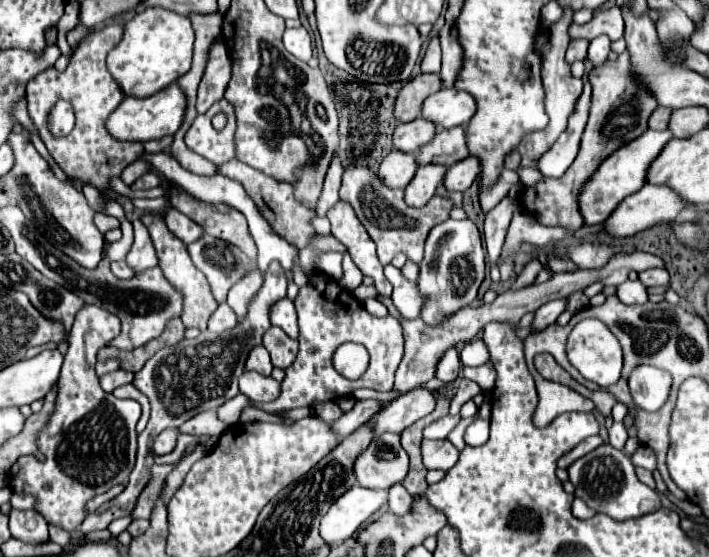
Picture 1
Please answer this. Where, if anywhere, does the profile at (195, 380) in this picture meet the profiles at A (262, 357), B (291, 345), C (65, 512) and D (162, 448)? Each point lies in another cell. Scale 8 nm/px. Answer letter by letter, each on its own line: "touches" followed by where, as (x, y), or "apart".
A: touches (248, 354)
B: touches (265, 332)
C: touches (135, 459)
D: touches (159, 434)

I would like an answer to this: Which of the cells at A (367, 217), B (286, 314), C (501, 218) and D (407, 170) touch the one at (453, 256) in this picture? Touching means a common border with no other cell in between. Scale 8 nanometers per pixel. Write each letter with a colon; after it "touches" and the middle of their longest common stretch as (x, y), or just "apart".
A: touches (427, 237)
B: apart
C: touches (484, 251)
D: apart

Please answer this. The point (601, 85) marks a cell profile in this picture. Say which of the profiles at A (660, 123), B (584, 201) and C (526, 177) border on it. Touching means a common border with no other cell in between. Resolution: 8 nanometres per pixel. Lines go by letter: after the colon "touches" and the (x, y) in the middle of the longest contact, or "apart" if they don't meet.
A: touches (649, 117)
B: touches (597, 168)
C: touches (534, 184)

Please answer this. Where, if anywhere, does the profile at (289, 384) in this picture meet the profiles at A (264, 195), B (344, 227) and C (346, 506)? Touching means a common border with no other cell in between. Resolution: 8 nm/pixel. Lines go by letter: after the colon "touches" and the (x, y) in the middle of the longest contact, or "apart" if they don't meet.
A: touches (308, 241)
B: touches (340, 241)
C: apart

